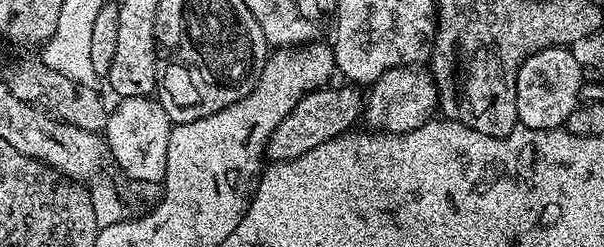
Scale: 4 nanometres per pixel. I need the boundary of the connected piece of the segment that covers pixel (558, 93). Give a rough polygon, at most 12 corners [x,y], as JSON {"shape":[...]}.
{"shape":[[567,47],[517,71],[519,125],[566,126],[583,68]]}

